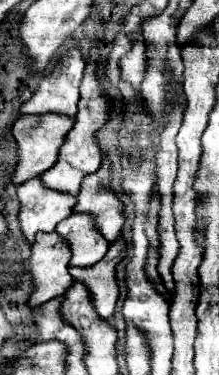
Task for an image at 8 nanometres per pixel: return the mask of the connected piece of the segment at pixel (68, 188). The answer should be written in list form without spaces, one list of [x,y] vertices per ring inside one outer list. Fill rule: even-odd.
[[[98,48],[90,50],[90,62],[86,64],[86,72],[84,72],[84,80],[80,86],[80,102],[78,102],[78,114],[76,114],[76,122],[74,128],[66,134],[66,142],[60,148],[60,156],[58,162],[46,170],[44,174],[40,174],[38,178],[42,180],[42,184],[54,192],[62,192],[62,194],[70,194],[70,196],[78,196],[80,192],[80,182],[84,176],[96,172],[102,164],[102,156],[100,156],[100,146],[98,146],[98,138],[96,132],[108,122],[108,110],[110,110],[110,102],[108,98],[104,98],[100,84],[96,82],[96,74],[94,74],[94,60],[98,58]]]

